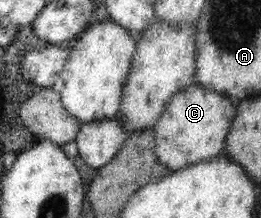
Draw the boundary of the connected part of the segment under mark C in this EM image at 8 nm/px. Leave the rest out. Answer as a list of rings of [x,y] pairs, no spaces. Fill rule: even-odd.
[[[196,83],[172,95],[153,127],[155,156],[160,165],[165,165],[173,172],[192,163],[218,157],[225,146],[235,113],[236,105],[230,99]]]

